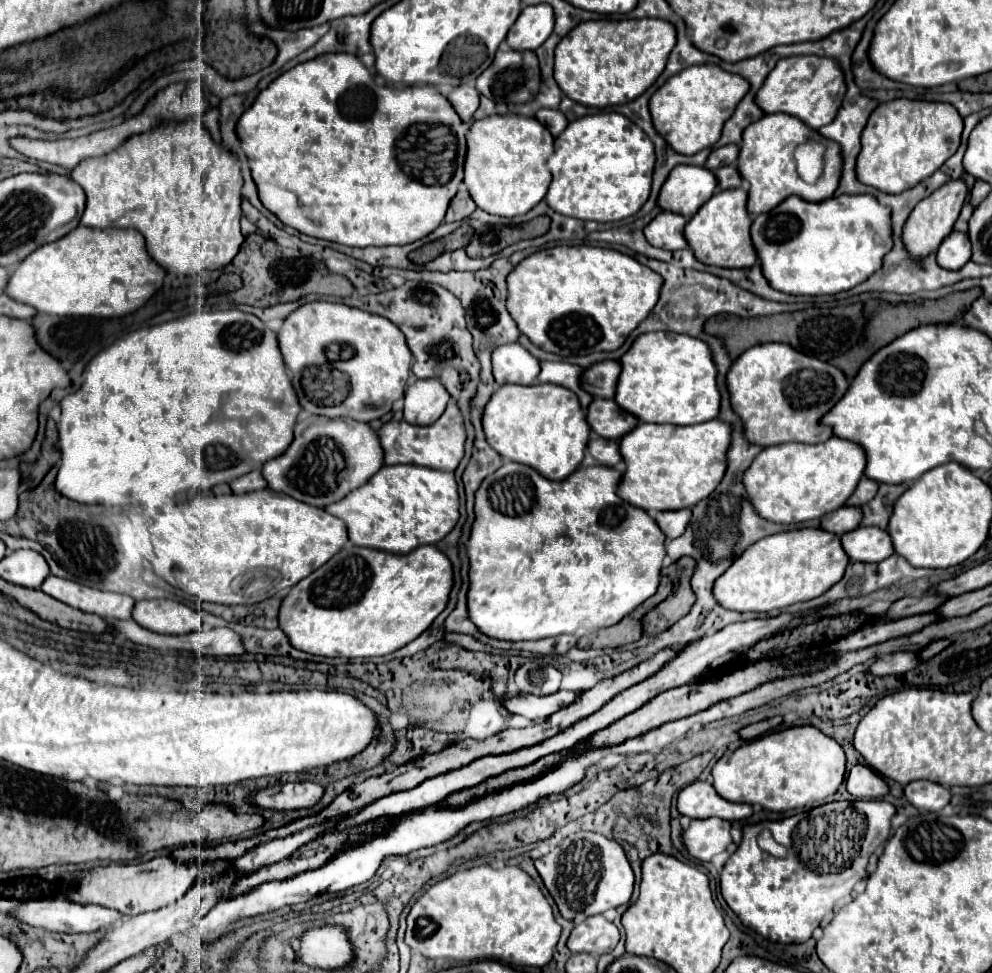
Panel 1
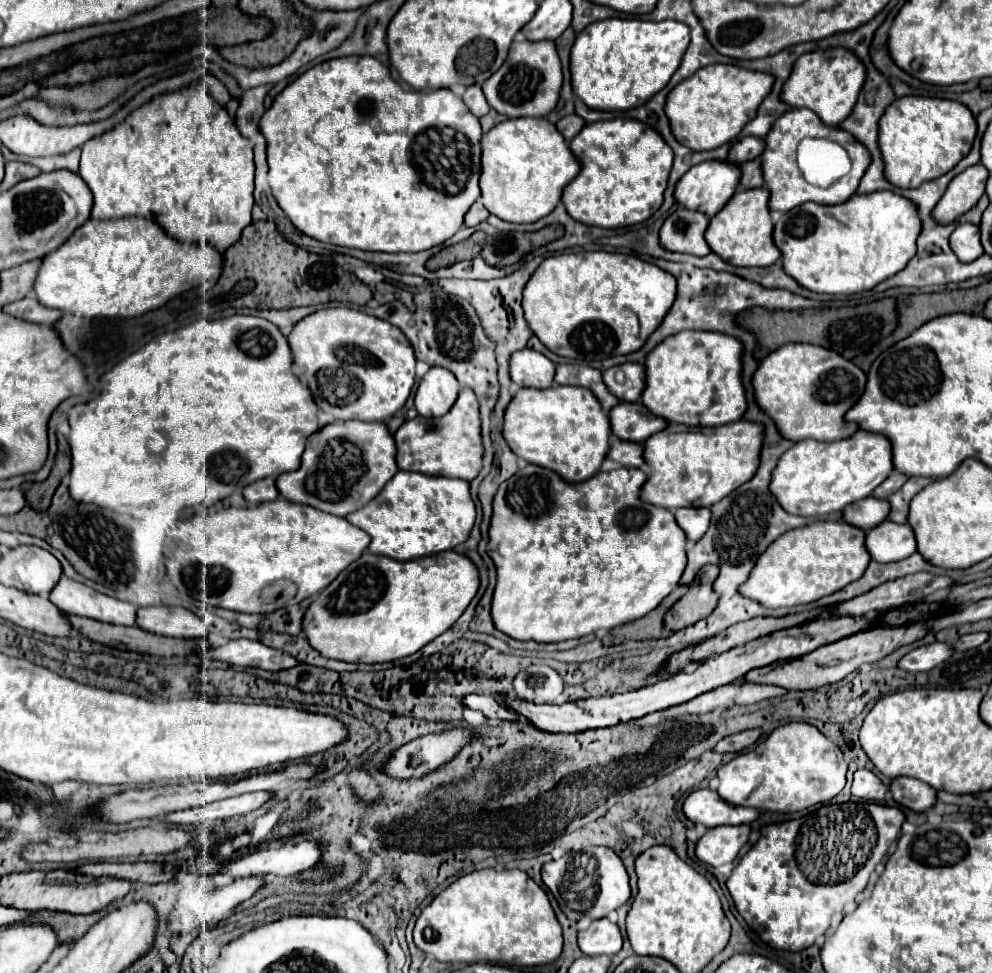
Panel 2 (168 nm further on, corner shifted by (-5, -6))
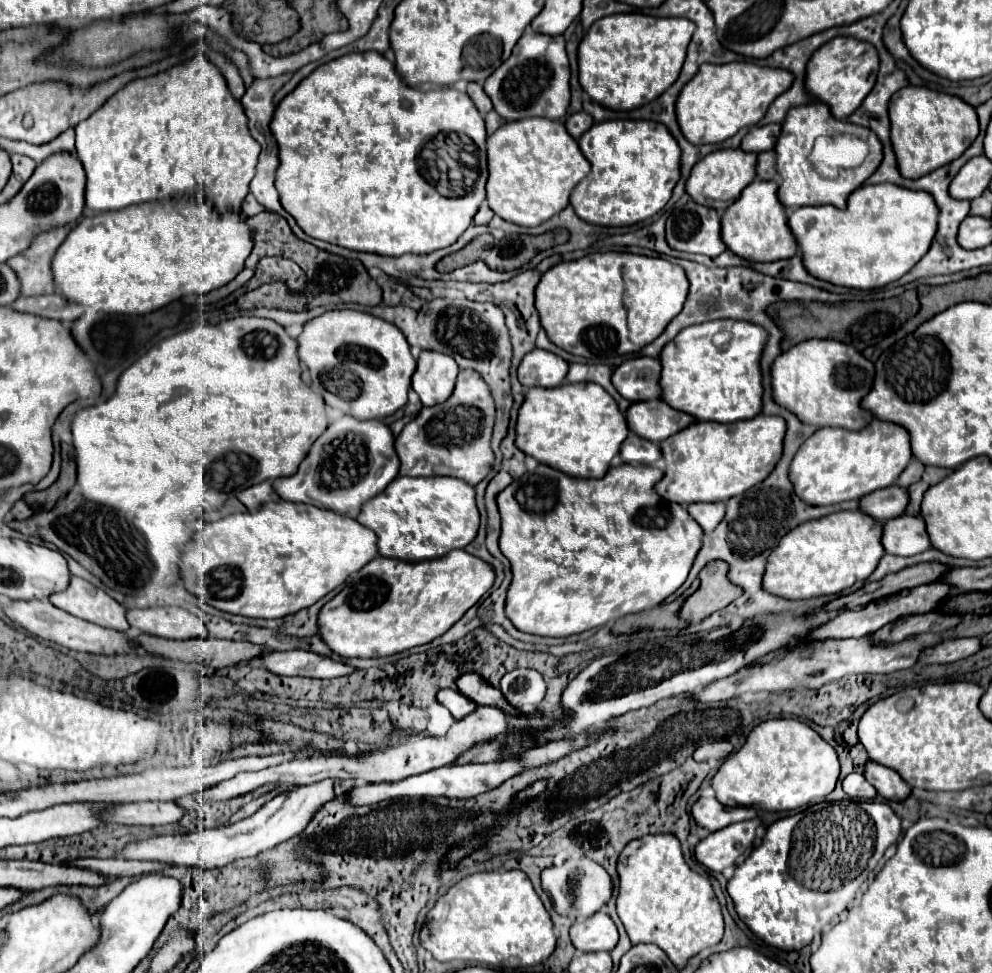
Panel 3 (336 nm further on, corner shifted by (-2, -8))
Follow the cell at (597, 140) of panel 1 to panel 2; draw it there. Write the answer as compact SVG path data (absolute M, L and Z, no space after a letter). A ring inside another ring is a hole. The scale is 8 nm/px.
M625 117L597 121L585 125L581 133L569 143L569 147L583 165L581 173L563 191L563 203L573 219L597 227L629 227L647 221L661 207L669 169L673 165L673 149L669 149L669 145L661 141L661 135L653 127Z

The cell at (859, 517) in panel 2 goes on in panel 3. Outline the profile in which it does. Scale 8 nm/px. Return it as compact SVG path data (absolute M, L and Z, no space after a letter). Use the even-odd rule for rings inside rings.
M886 487L878 489L860 499L860 511L878 521L886 521L904 513L908 505L908 493L902 487Z

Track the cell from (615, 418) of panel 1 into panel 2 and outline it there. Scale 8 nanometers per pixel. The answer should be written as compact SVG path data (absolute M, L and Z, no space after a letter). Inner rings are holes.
M639 401L637 403L619 403L611 409L611 427L613 435L625 441L647 441L651 435L663 431L669 423L663 417L649 413Z

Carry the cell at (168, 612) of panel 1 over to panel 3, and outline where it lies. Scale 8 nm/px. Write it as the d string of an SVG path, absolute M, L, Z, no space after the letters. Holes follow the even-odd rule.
M150 607L130 609L126 619L142 633L166 639L194 639L208 637L208 629L194 613L182 607Z

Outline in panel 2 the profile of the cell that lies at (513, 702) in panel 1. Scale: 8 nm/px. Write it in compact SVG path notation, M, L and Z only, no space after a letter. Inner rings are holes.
M469 695L469 697L463 697L461 703L471 711L483 713L487 719L507 719L507 721L517 721L519 719L519 715L515 715L501 701L497 701L489 695Z

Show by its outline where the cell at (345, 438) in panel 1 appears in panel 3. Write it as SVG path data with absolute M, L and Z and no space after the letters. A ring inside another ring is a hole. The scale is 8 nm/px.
M340 417L314 441L312 449L300 463L296 475L272 481L274 491L284 501L310 503L338 515L356 517L360 507L378 495L398 475L398 455L394 451L394 435L380 419L358 421L354 417Z

